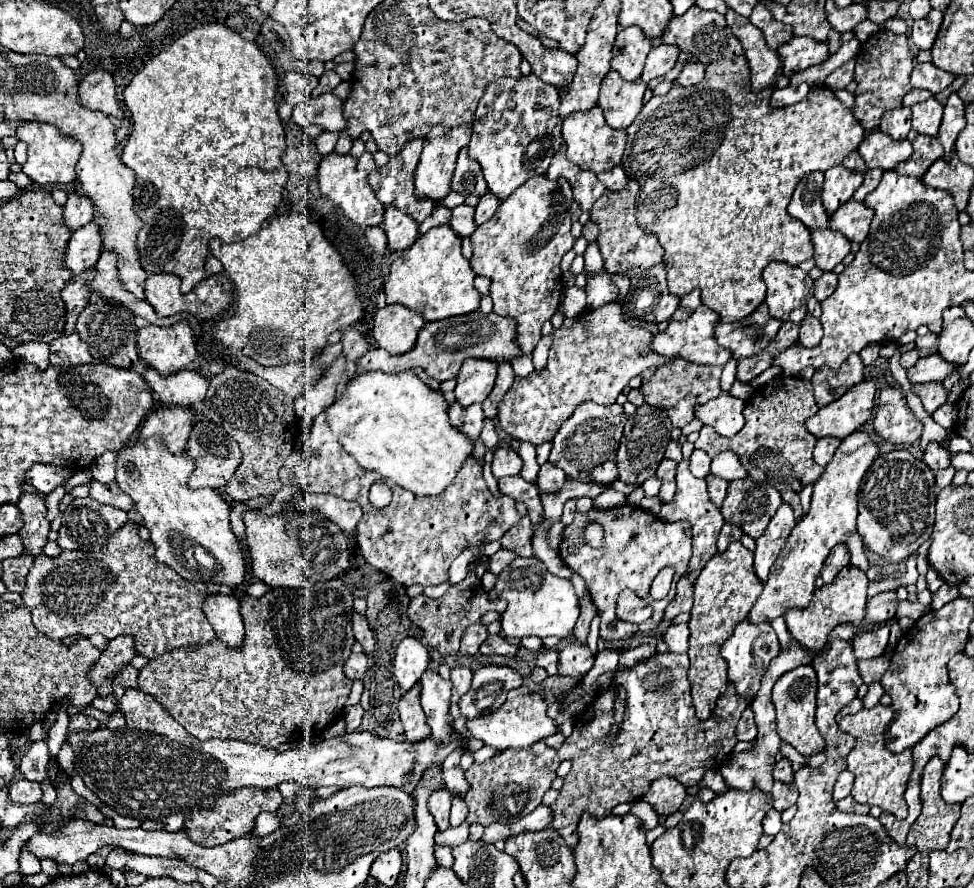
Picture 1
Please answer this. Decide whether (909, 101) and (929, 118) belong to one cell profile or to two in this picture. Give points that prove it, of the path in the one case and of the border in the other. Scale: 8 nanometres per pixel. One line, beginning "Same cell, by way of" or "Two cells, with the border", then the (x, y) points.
Two cells, with the border (911, 108), (913, 107), (913, 105), (916, 105), (917, 103), (922, 103), (923, 101), (928, 101), (929, 99), (931, 99), (931, 97), (934, 96)

